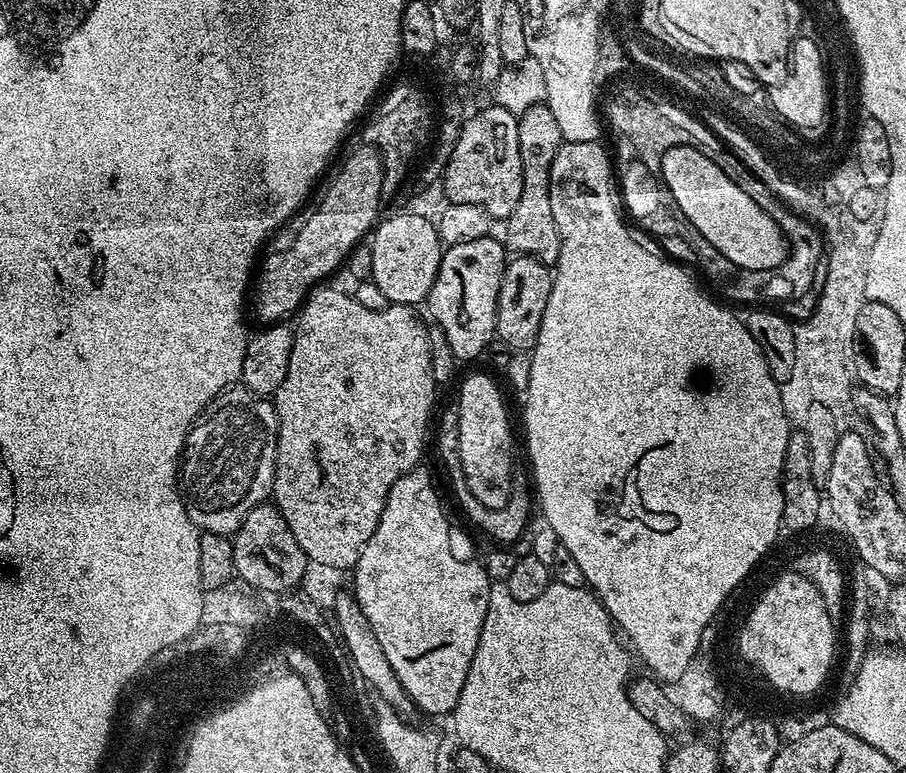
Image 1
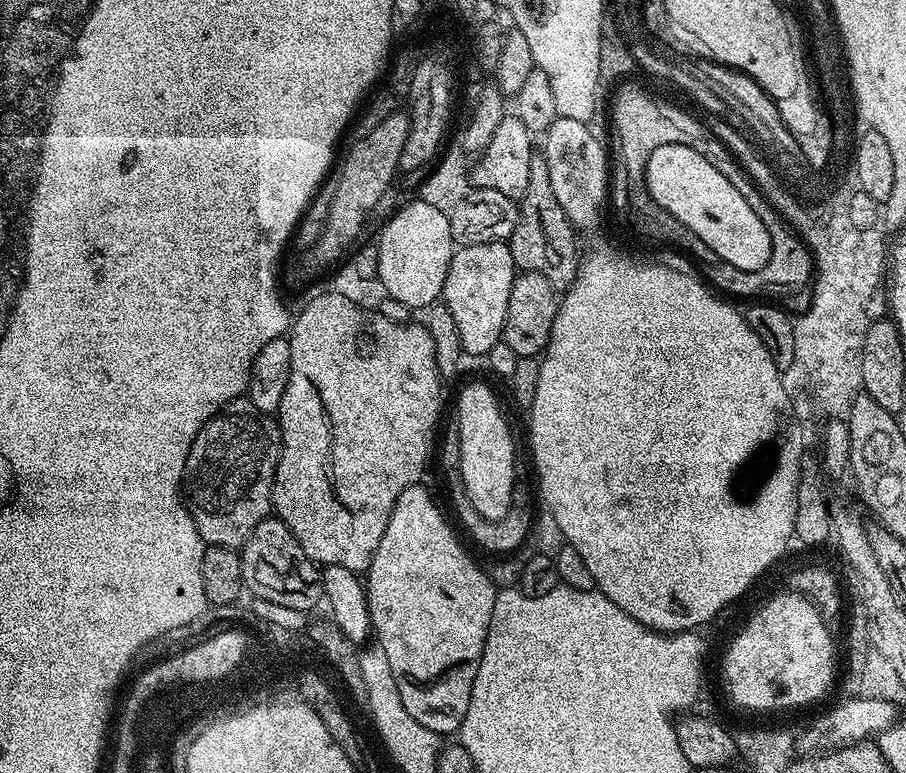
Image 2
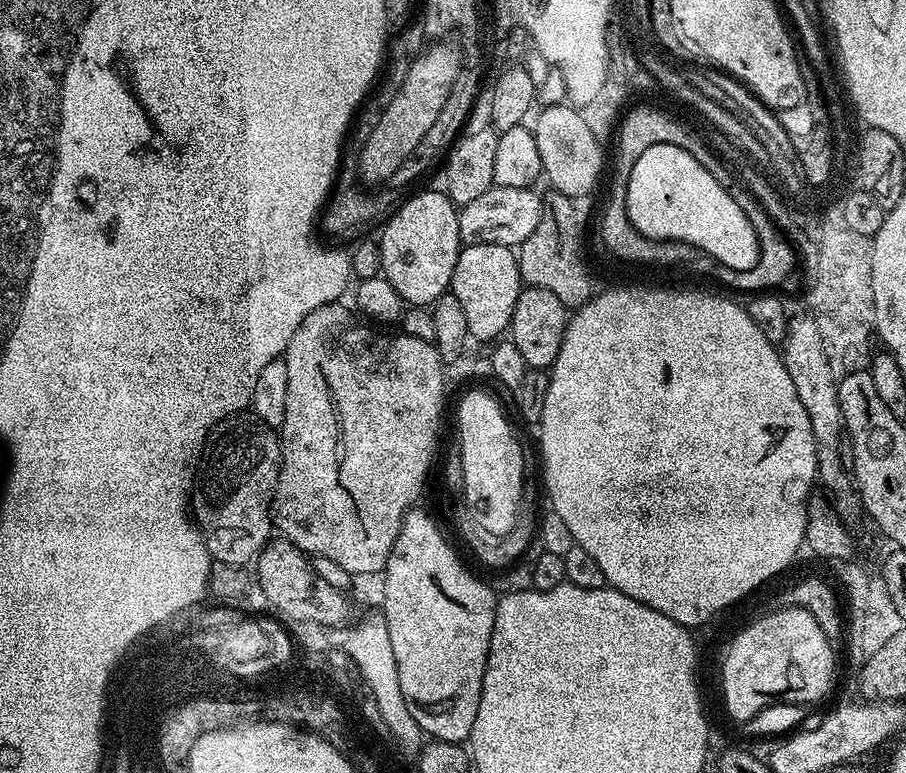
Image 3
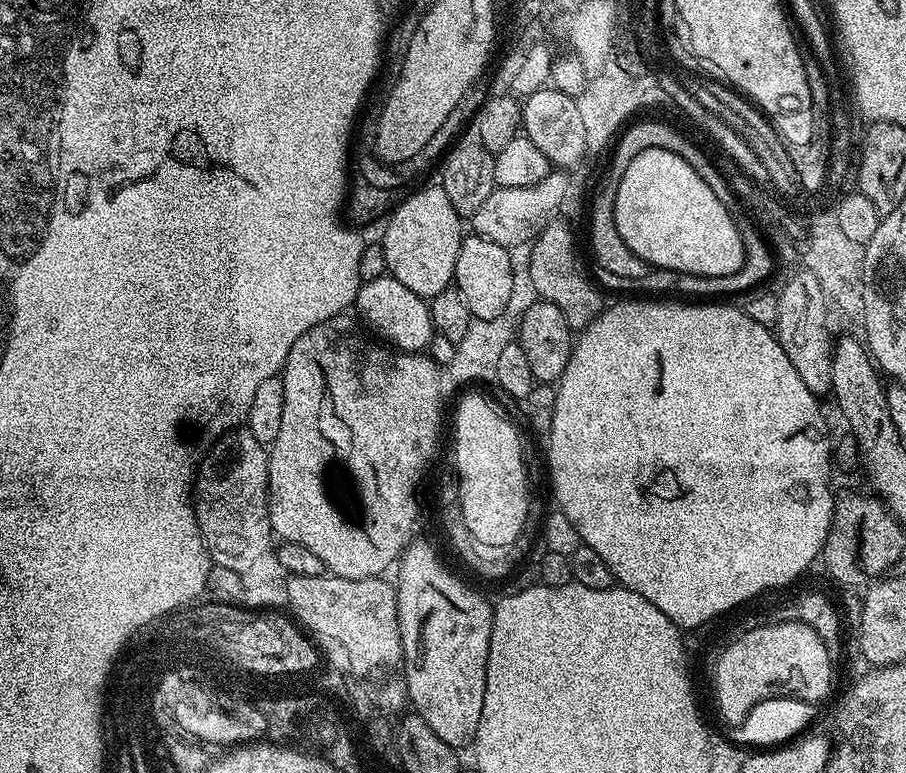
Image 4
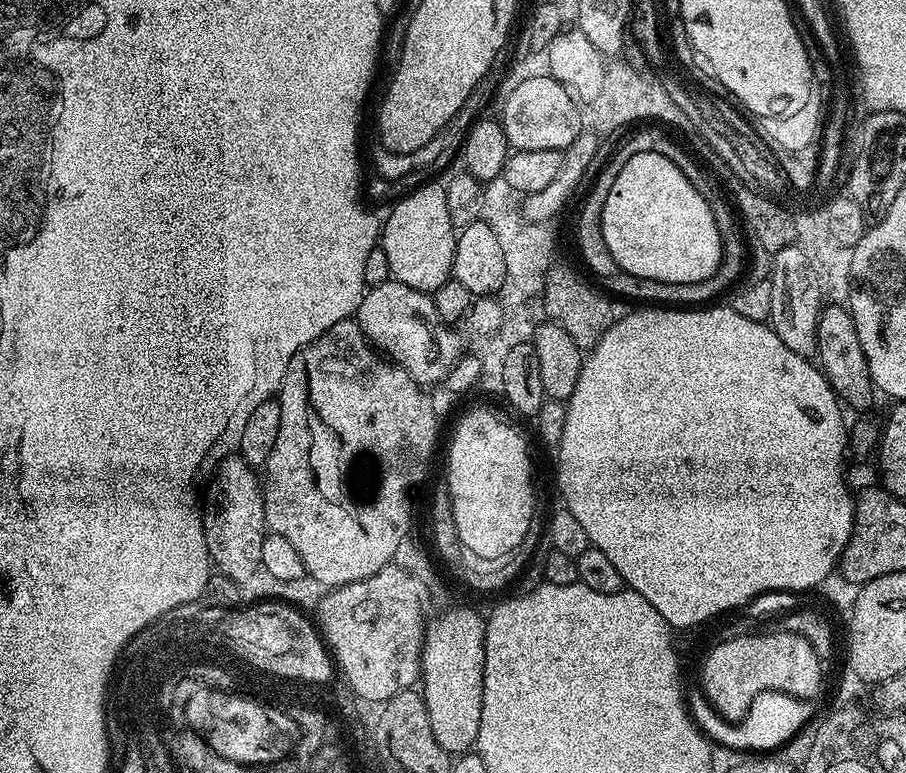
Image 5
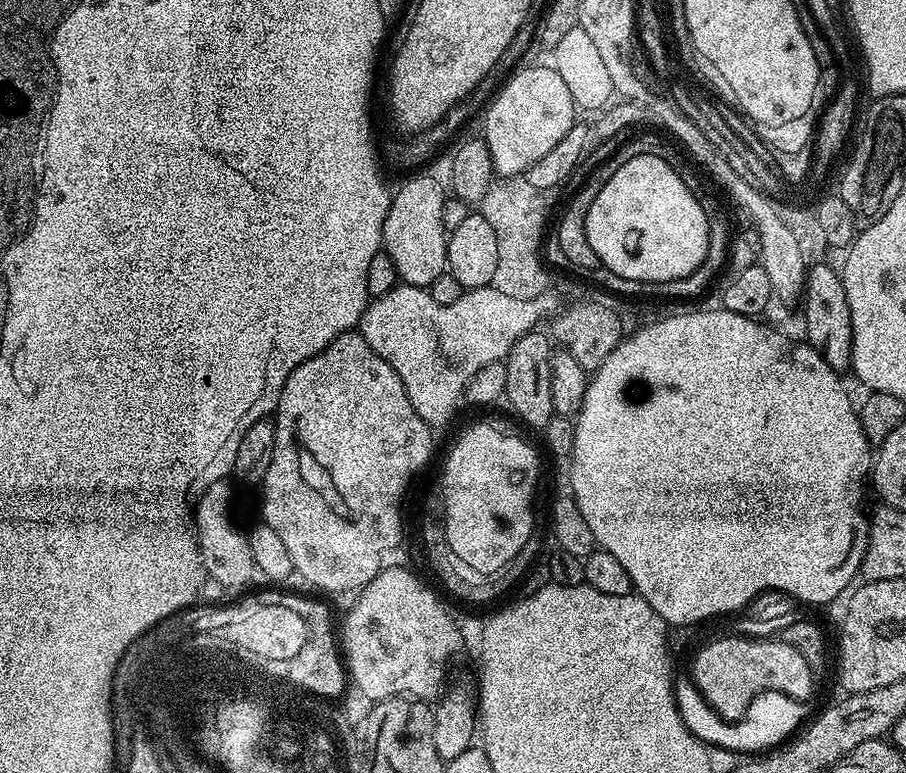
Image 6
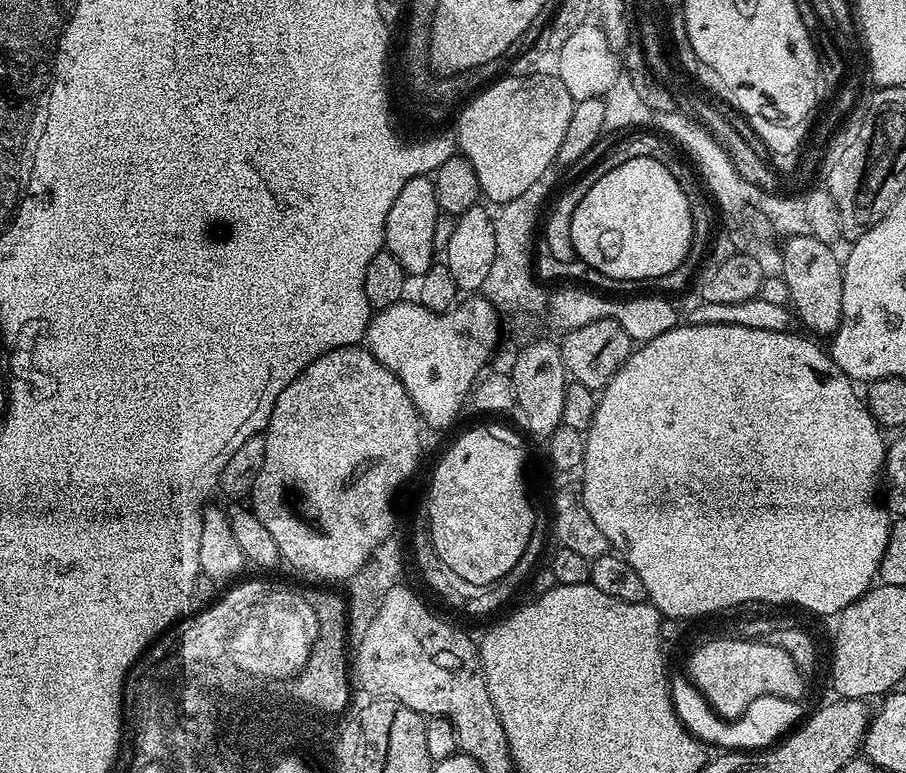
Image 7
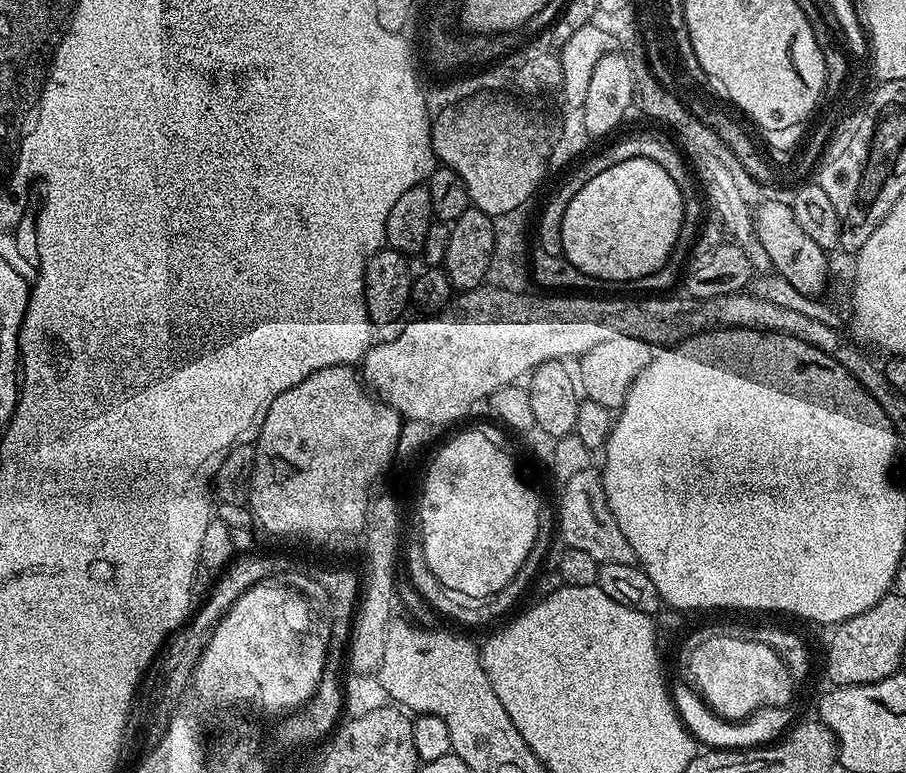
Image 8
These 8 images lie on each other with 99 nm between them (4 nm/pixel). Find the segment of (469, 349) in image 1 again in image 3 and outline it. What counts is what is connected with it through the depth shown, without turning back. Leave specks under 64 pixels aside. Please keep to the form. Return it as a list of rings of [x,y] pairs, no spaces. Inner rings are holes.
[[[476,244],[461,247],[460,257],[454,266],[450,291],[455,294],[458,302],[462,305],[462,310],[466,314],[468,334],[473,341],[490,340],[489,342],[492,342],[497,338],[503,337],[512,327],[514,306],[518,302],[522,291],[520,261],[517,253],[507,244]]]

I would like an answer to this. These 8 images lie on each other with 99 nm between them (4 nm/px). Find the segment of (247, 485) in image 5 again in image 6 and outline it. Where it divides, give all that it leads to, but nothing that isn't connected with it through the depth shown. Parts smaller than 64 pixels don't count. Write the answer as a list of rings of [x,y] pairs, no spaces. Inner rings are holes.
[[[220,478],[213,479],[196,504],[196,533],[205,575],[222,582],[228,590],[234,590],[246,585],[254,577],[256,567],[254,558],[250,558],[245,529],[240,529],[232,521],[232,492],[222,481]]]

